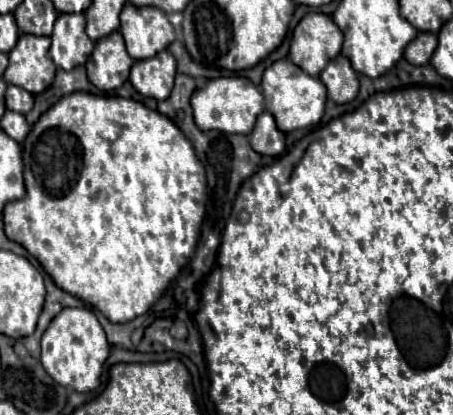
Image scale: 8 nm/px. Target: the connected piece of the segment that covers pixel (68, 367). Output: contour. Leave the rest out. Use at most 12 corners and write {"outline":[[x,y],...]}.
{"outline":[[65,307],[41,339],[59,385],[99,387],[109,343],[95,313]]}

